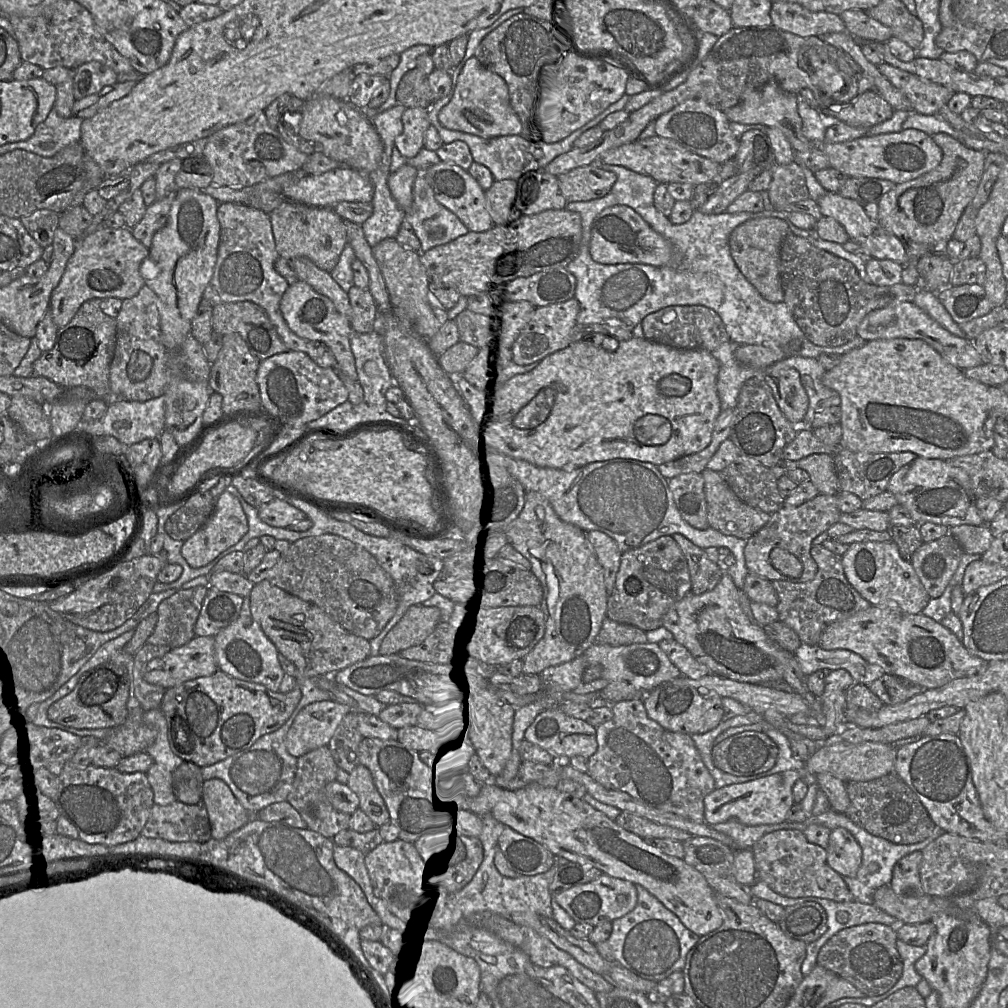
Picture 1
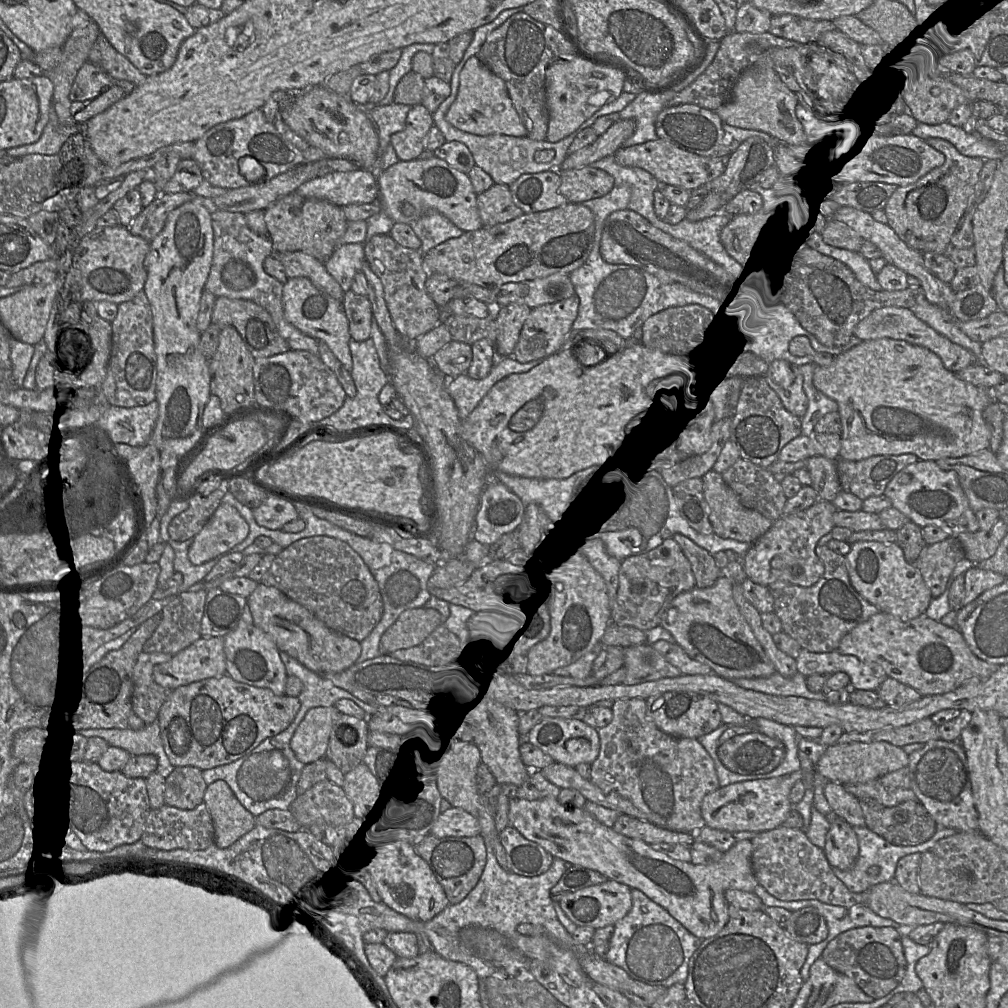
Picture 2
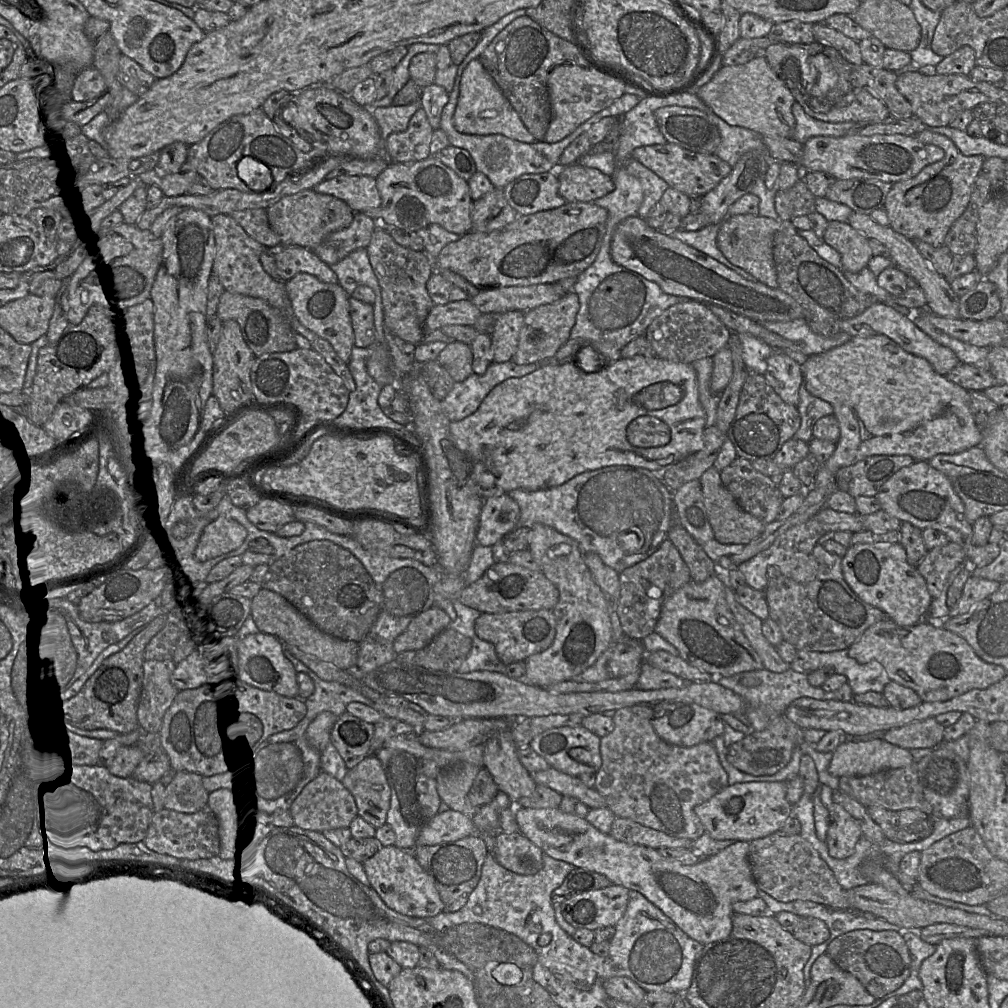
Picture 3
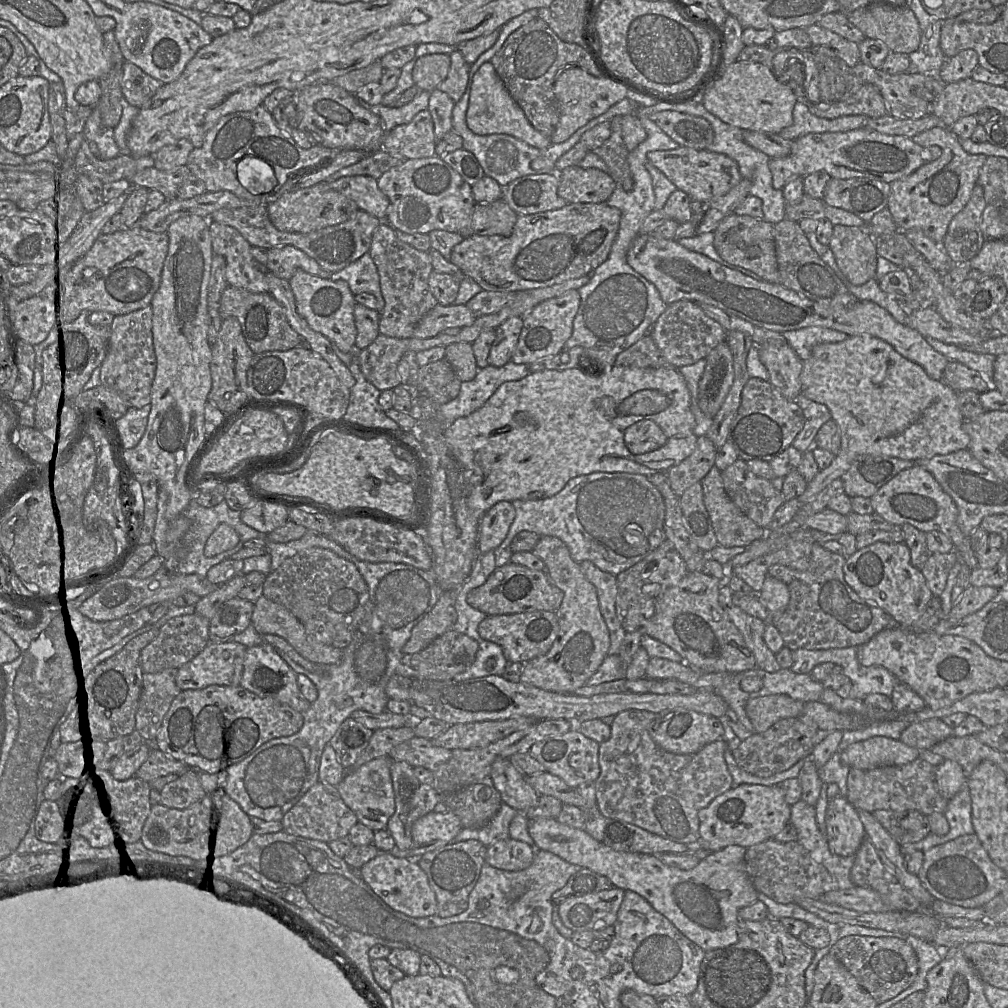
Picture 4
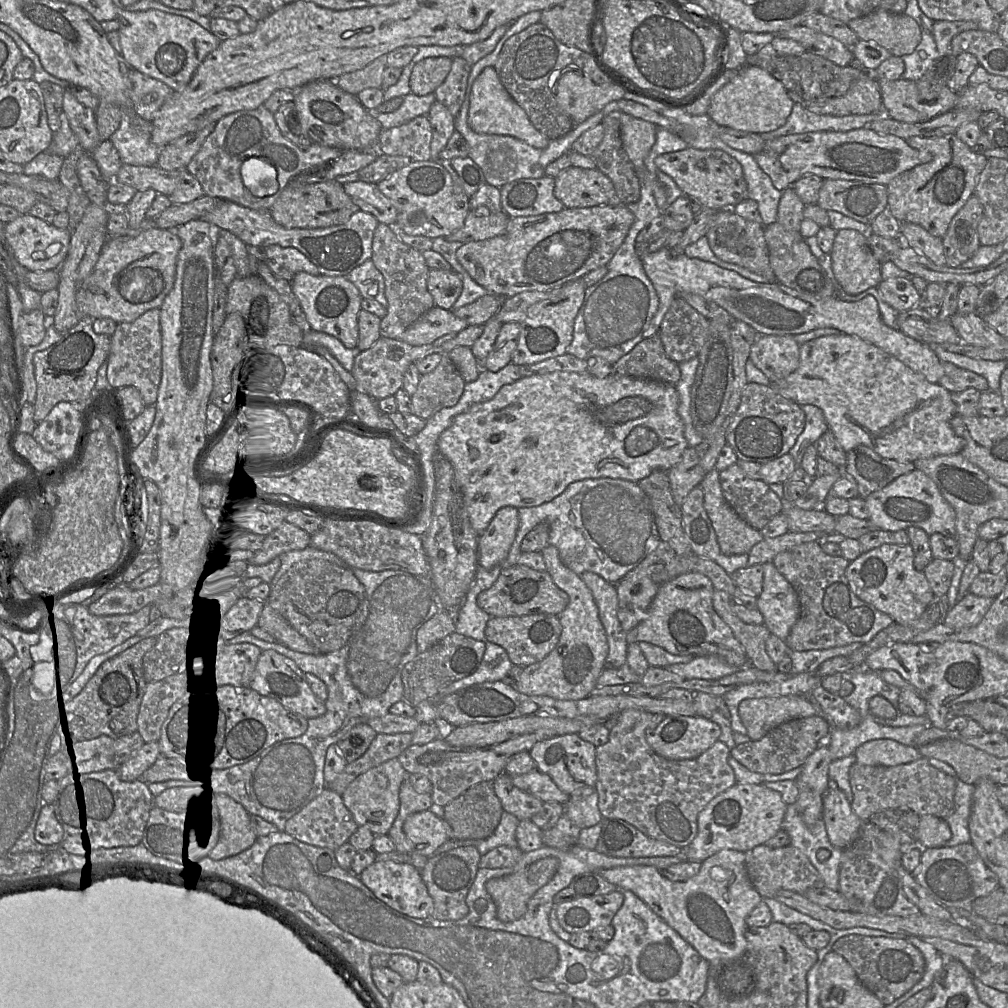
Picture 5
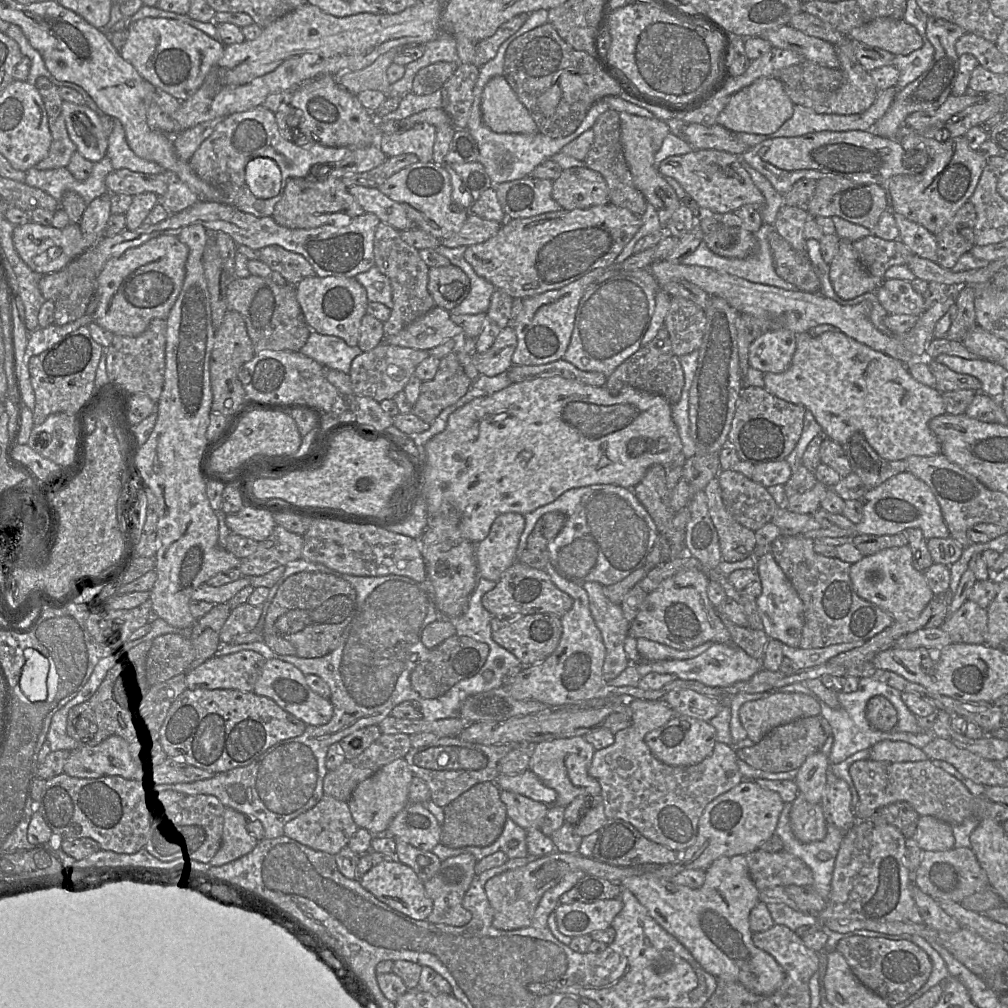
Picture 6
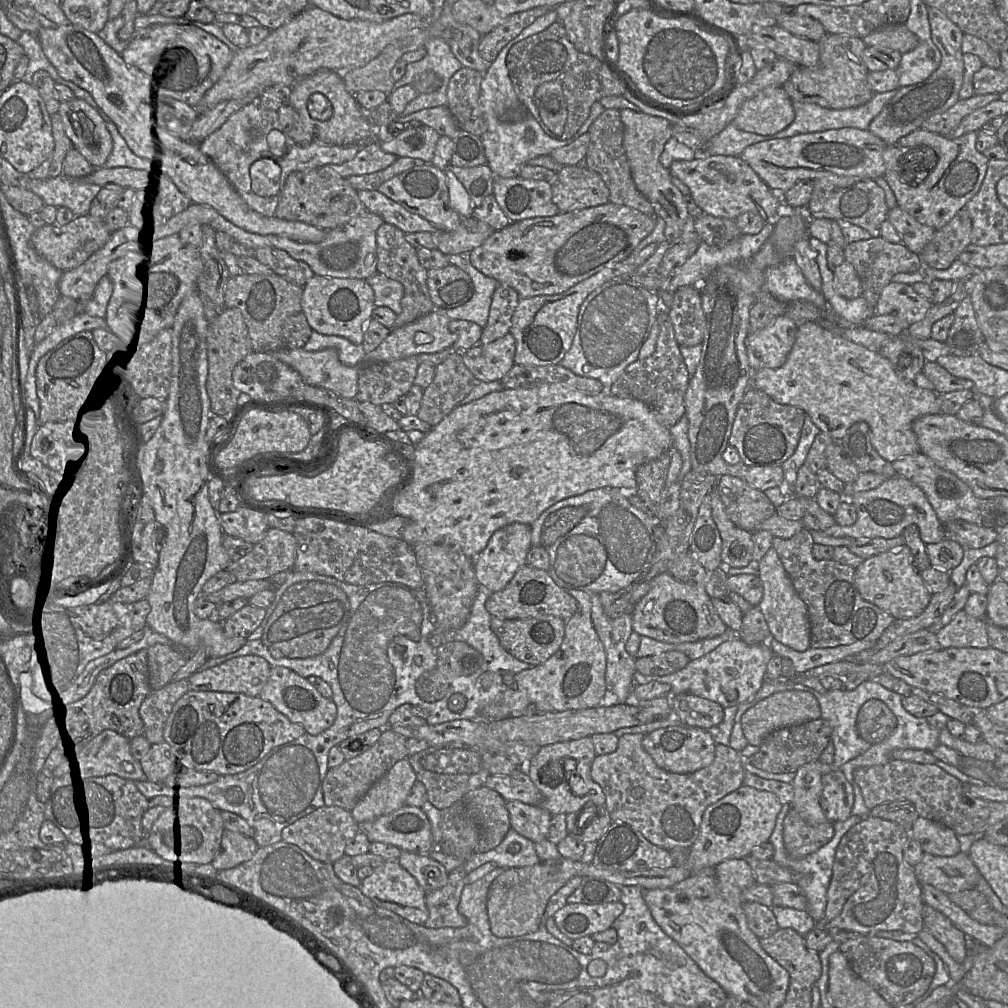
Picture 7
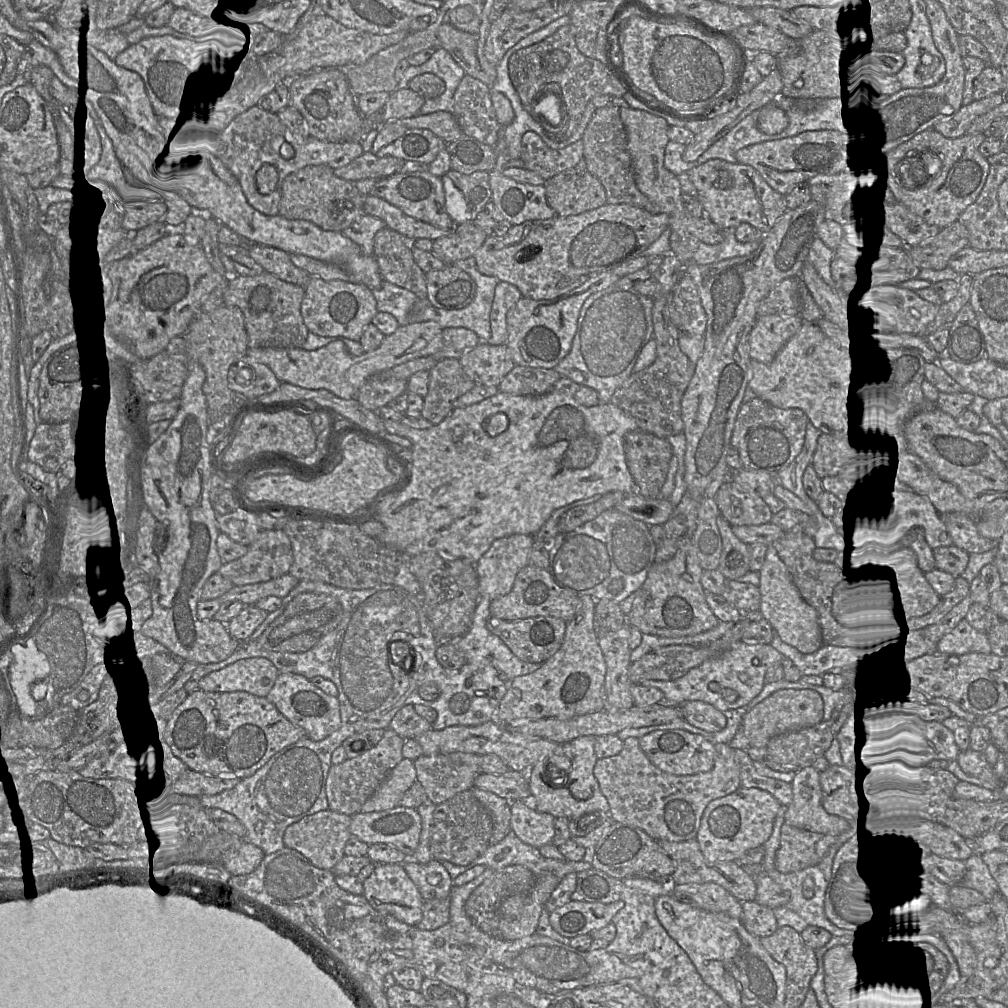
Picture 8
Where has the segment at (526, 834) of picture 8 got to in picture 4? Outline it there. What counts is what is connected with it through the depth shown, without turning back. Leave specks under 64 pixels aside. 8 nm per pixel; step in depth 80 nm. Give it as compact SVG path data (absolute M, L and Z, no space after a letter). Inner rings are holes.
M497 758L491 766L490 777L500 794L501 801L518 813L524 813L530 807L536 805L539 794L524 780L524 775L512 765L509 758Z

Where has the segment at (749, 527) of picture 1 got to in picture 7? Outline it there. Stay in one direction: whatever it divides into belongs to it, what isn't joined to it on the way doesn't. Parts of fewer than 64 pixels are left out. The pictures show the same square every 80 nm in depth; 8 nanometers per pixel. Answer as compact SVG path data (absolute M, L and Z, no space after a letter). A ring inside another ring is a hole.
M717 485L709 495L712 518L722 540L722 566L741 568L753 560L753 532L737 527L728 517L717 491Z

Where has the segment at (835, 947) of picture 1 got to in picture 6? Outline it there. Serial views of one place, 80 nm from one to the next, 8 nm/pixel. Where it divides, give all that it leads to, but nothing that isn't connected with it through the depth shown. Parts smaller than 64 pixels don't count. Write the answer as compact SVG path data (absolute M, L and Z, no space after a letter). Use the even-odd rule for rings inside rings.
M850 936L841 939L835 951L845 957L858 980L879 995L890 1007L914 995L927 982L932 971L928 955L907 939Z

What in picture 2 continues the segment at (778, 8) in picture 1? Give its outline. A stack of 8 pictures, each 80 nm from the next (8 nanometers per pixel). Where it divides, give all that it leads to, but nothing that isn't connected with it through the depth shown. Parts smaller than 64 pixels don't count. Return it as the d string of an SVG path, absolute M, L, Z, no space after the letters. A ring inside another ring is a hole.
M791 14L772 15L769 32L800 44L816 42L821 34L835 30L831 20L810 20Z

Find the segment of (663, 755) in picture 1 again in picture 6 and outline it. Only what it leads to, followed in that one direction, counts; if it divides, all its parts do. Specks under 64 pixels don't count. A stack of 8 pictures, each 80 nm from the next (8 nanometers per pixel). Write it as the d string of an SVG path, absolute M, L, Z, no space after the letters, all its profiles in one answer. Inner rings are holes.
M628 699L629 707L632 711L632 718L631 724L629 727L619 730L617 733L614 734L614 742L612 745L602 749L602 750L595 750L593 755L593 760L591 766L589 768L589 775L596 779L601 787L601 798L602 803L604 806L604 813L605 816L609 819L621 819L626 822L629 822L633 825L644 837L647 839L656 842L658 844L664 845L670 848L677 853L683 853L688 847L690 847L696 840L697 833L698 833L698 823L699 819L704 812L706 806L713 801L719 795L729 791L730 789L737 786L740 782L743 781L743 777L739 771L739 767L737 764L738 757L736 755L736 751L733 746L728 746L727 744L716 742L713 752L706 757L701 762L691 765L691 766L670 766L667 765L658 759L656 759L653 754L651 753L650 749L645 743L645 736L650 731L656 730L662 726L664 726L670 719L672 719L676 714L674 710L670 707L670 705L664 700L642 700L642 699Z

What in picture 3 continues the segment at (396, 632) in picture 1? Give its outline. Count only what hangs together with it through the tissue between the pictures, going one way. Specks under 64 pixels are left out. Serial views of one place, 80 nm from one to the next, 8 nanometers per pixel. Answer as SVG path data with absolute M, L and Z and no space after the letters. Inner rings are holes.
M432 606L411 620L406 630L394 640L393 649L397 654L423 649L450 623L451 619L444 610Z

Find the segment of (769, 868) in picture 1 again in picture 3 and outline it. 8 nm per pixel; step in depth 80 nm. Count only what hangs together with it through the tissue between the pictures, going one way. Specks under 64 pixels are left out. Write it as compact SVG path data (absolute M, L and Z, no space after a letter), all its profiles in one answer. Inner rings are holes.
M778 831L749 843L748 861L759 890L766 892L779 902L813 901L833 909L851 910L847 890L838 883L826 862L800 834L785 835Z

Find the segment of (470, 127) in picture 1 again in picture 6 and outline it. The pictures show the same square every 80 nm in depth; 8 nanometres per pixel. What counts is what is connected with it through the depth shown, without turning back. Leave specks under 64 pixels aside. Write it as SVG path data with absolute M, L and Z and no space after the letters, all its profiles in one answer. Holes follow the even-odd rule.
M495 76L485 85L481 115L484 124L496 133L539 132L530 113L503 76Z

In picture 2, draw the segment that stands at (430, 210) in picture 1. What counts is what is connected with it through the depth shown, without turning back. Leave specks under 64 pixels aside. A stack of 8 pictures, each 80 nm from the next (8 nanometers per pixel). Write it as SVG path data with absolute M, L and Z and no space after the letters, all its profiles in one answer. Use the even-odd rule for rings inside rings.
M428 211L418 221L409 225L421 241L420 252L422 254L464 233L448 218L437 211Z

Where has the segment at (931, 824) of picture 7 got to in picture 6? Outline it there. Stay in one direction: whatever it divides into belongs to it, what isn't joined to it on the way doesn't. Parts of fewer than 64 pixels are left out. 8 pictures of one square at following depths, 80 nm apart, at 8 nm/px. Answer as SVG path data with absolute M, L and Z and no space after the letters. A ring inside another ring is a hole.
M919 816L912 839L923 851L948 851L955 848L951 825L933 816Z

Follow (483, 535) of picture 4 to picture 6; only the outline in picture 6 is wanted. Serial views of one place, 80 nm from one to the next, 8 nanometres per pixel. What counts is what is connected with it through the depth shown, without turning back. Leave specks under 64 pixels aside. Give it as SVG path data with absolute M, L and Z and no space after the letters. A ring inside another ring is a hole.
M508 512L499 515L489 534L476 544L475 555L481 578L498 582L517 558L520 536L525 527L524 515Z

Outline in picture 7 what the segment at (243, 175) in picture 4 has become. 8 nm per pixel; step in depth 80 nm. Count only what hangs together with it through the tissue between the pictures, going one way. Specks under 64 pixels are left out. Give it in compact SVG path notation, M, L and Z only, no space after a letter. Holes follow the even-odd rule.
M272 159L256 160L249 170L251 189L260 197L273 197L280 194L281 168Z

